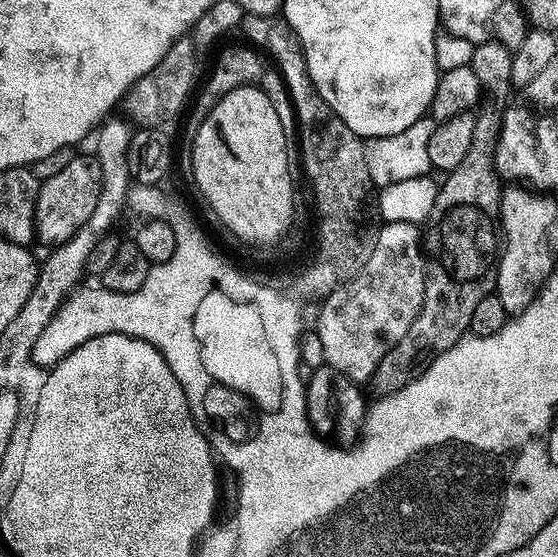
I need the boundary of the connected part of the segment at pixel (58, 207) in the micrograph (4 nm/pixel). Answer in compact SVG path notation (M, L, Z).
M75 155L72 163L64 167L64 171L52 175L52 179L41 182L38 187L34 216L37 240L43 241L46 247L53 247L72 239L72 235L76 235L76 231L80 231L80 227L88 223L88 215L92 215L92 210L96 207L96 199L100 199L101 186L102 176L97 160L93 156L82 157L82 155Z

